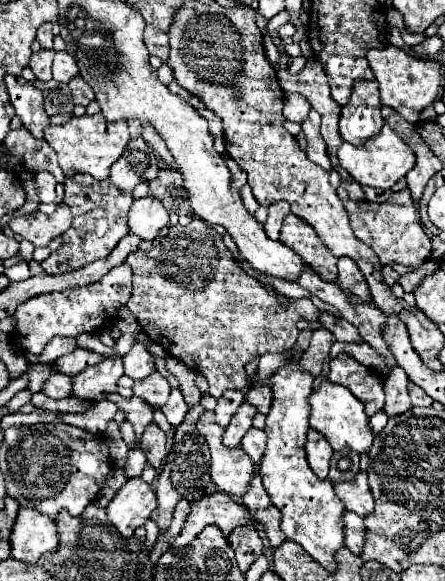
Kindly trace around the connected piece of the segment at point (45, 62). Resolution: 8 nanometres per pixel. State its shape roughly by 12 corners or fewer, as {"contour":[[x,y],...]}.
{"contour":[[54,50],[32,54],[30,68],[38,80],[52,80]]}

